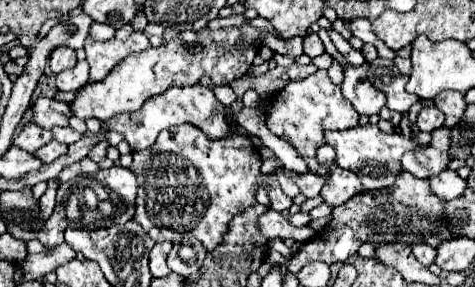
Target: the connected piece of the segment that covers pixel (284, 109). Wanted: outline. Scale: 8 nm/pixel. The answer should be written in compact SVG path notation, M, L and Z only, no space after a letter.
M318 70L304 80L288 84L282 92L270 98L270 112L266 116L266 126L272 134L286 138L300 156L316 156L316 150L324 144L324 130L346 130L358 126L358 112L350 102L346 102L340 86L332 84L326 70Z

